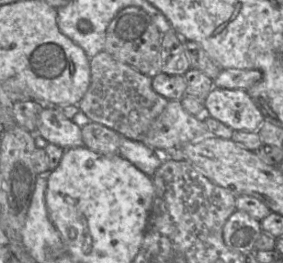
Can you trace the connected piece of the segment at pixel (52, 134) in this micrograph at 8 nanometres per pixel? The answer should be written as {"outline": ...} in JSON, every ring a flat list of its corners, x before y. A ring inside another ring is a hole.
{"outline":[[44,106,37,120,37,133,64,150,83,146,81,128,55,106]]}

